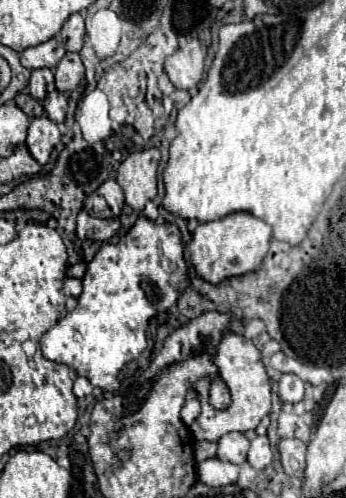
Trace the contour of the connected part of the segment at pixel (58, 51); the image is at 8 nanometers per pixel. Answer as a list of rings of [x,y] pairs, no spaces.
[[[50,38],[46,42],[38,44],[38,46],[26,48],[20,56],[22,56],[22,66],[28,68],[28,70],[36,70],[36,68],[50,68],[50,70],[54,70],[64,54],[66,54],[64,46],[58,44],[58,40]]]

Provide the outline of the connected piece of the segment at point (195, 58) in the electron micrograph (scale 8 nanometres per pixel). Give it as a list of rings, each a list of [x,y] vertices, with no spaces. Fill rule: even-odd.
[[[190,40],[184,48],[166,58],[164,70],[172,84],[180,90],[196,88],[204,72],[204,50],[198,40]]]

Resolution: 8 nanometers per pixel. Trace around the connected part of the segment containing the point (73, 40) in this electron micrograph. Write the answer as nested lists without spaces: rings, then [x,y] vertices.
[[[72,14],[62,26],[62,40],[68,52],[80,52],[84,44],[84,18],[80,14]]]

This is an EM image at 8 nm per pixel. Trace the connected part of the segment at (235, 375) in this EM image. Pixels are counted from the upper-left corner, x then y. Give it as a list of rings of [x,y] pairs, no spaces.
[[[224,332],[216,354],[214,354],[214,366],[218,368],[218,378],[228,386],[230,396],[232,396],[232,404],[226,410],[216,410],[210,404],[210,386],[212,386],[212,378],[206,376],[202,380],[198,380],[192,390],[198,394],[198,400],[202,404],[202,412],[200,416],[194,420],[194,424],[190,426],[192,436],[196,440],[208,440],[208,442],[218,442],[224,434],[228,432],[246,432],[246,430],[256,430],[256,426],[260,424],[260,420],[270,412],[272,406],[272,394],[270,394],[270,382],[268,382],[268,374],[266,368],[260,360],[260,352],[258,348],[252,344],[252,340],[238,336],[234,332]]]

